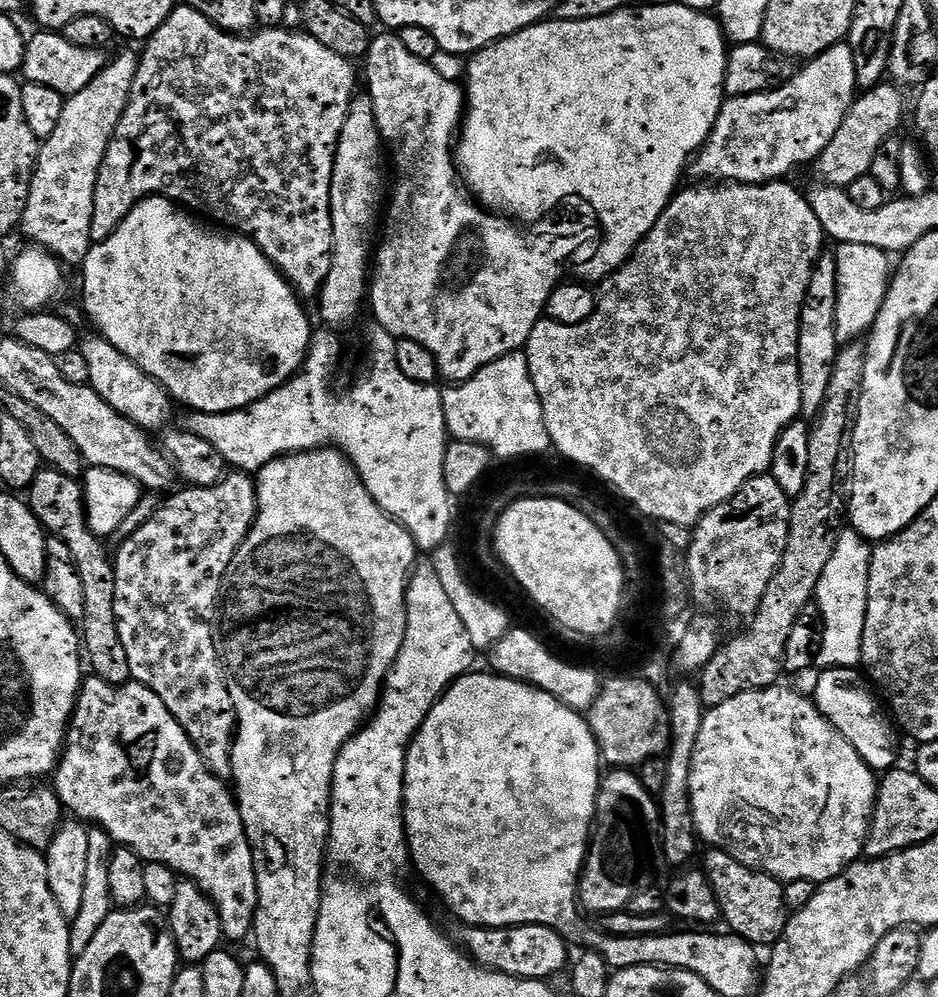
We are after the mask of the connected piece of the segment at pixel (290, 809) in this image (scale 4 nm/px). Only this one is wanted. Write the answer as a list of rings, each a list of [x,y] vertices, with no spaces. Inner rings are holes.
[[[317,450],[279,456],[260,469],[255,481],[256,521],[230,566],[222,593],[222,659],[228,677],[230,698],[236,707],[238,727],[235,729],[234,743],[231,745],[232,772],[234,777],[236,776],[237,784],[234,795],[240,806],[242,822],[252,844],[252,857],[256,863],[260,907],[256,910],[254,940],[256,936],[256,952],[259,959],[264,961],[268,956],[268,920],[298,916],[292,914],[292,910],[298,908],[292,906],[292,898],[298,898],[298,894],[294,896],[296,886],[292,886],[294,874],[302,874],[302,864],[306,864],[306,860],[312,860],[314,852],[329,851],[332,831],[332,775],[336,759],[344,745],[375,713],[384,691],[384,681],[387,680],[404,645],[408,625],[408,581],[418,564],[418,549],[416,539],[410,535],[407,528],[380,509],[376,499],[366,490],[362,478],[356,473],[352,461],[339,450]]]

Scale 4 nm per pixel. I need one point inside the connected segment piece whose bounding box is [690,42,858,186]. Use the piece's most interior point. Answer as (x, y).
(761, 137)

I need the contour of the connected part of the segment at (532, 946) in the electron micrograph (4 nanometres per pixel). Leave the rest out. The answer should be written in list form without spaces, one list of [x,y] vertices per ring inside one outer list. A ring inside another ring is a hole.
[[[519,924],[513,928],[474,928],[469,927],[464,936],[463,947],[473,960],[495,972],[505,972],[523,980],[547,981],[548,976],[556,976],[564,967],[569,967],[569,941],[555,928],[545,924]]]

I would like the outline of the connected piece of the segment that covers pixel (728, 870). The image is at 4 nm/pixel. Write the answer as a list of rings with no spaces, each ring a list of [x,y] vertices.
[[[712,850],[709,853],[702,868],[710,877],[712,888],[716,892],[723,923],[728,923],[735,935],[744,937],[754,946],[768,946],[779,940],[790,919],[788,904],[784,901],[785,885],[764,871],[748,864],[748,868],[739,864],[737,857],[731,852]]]

